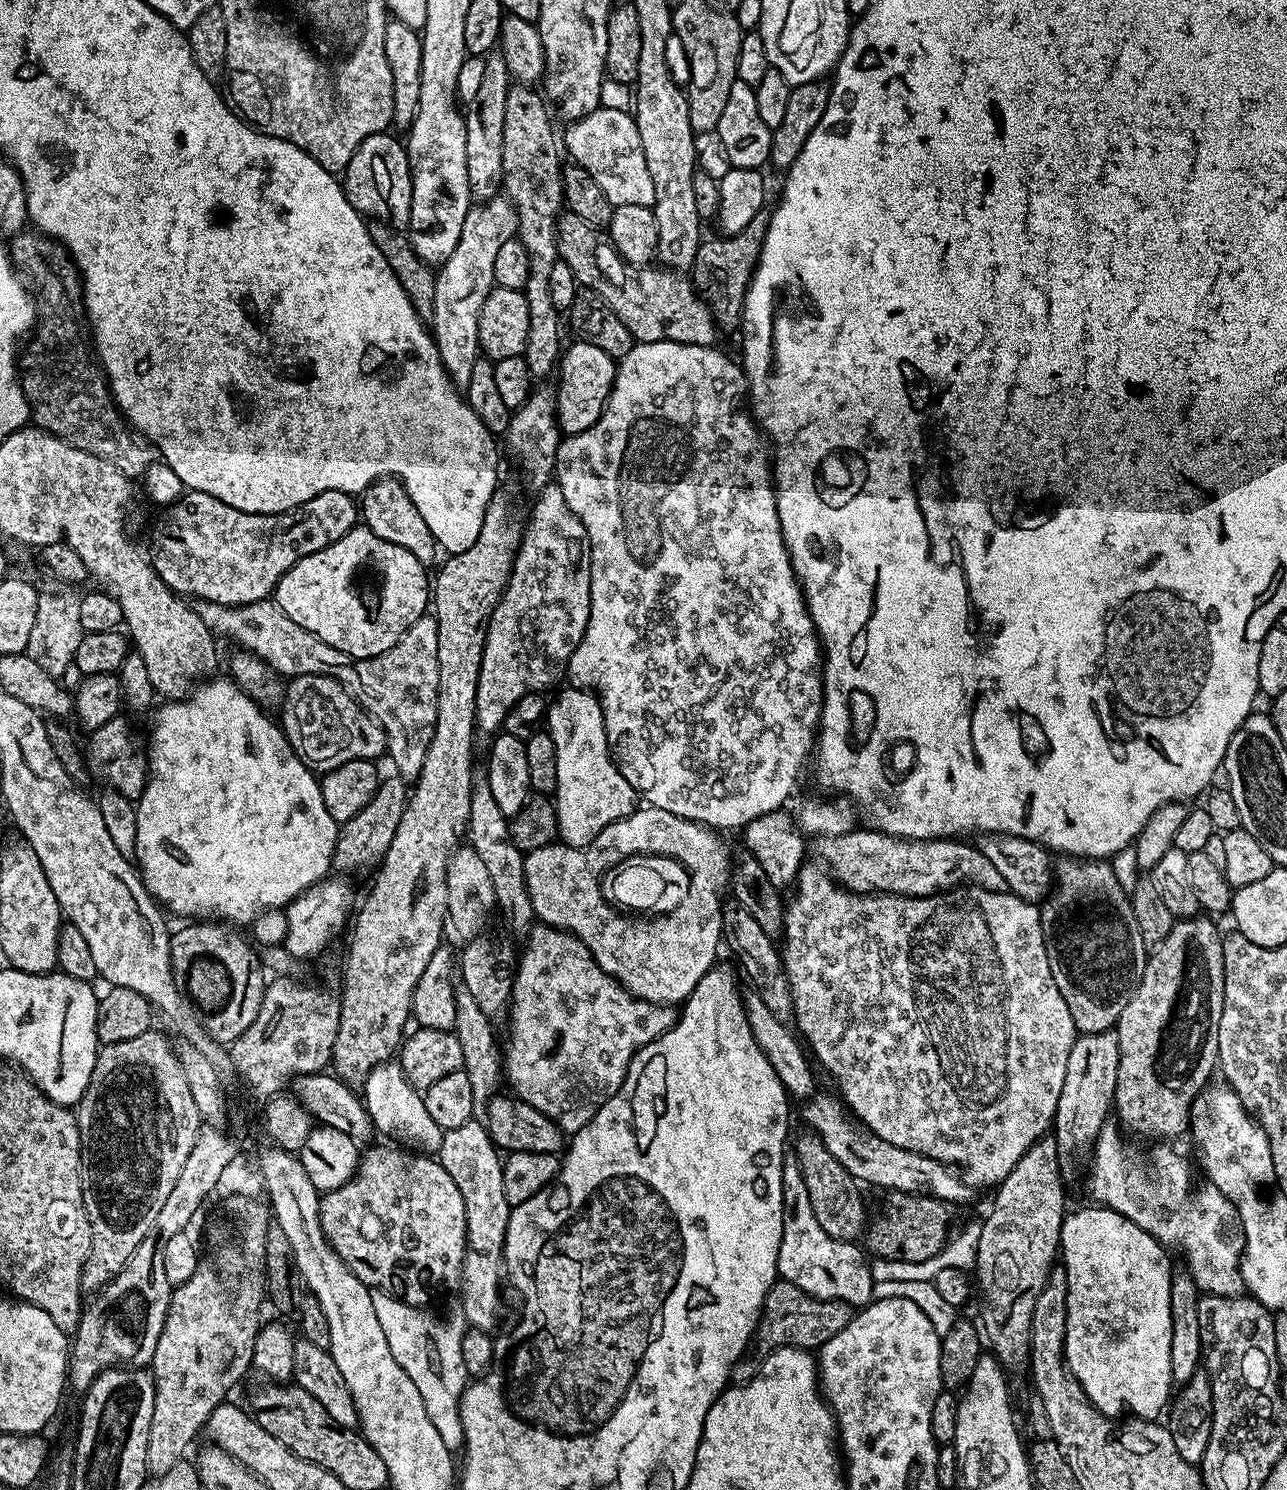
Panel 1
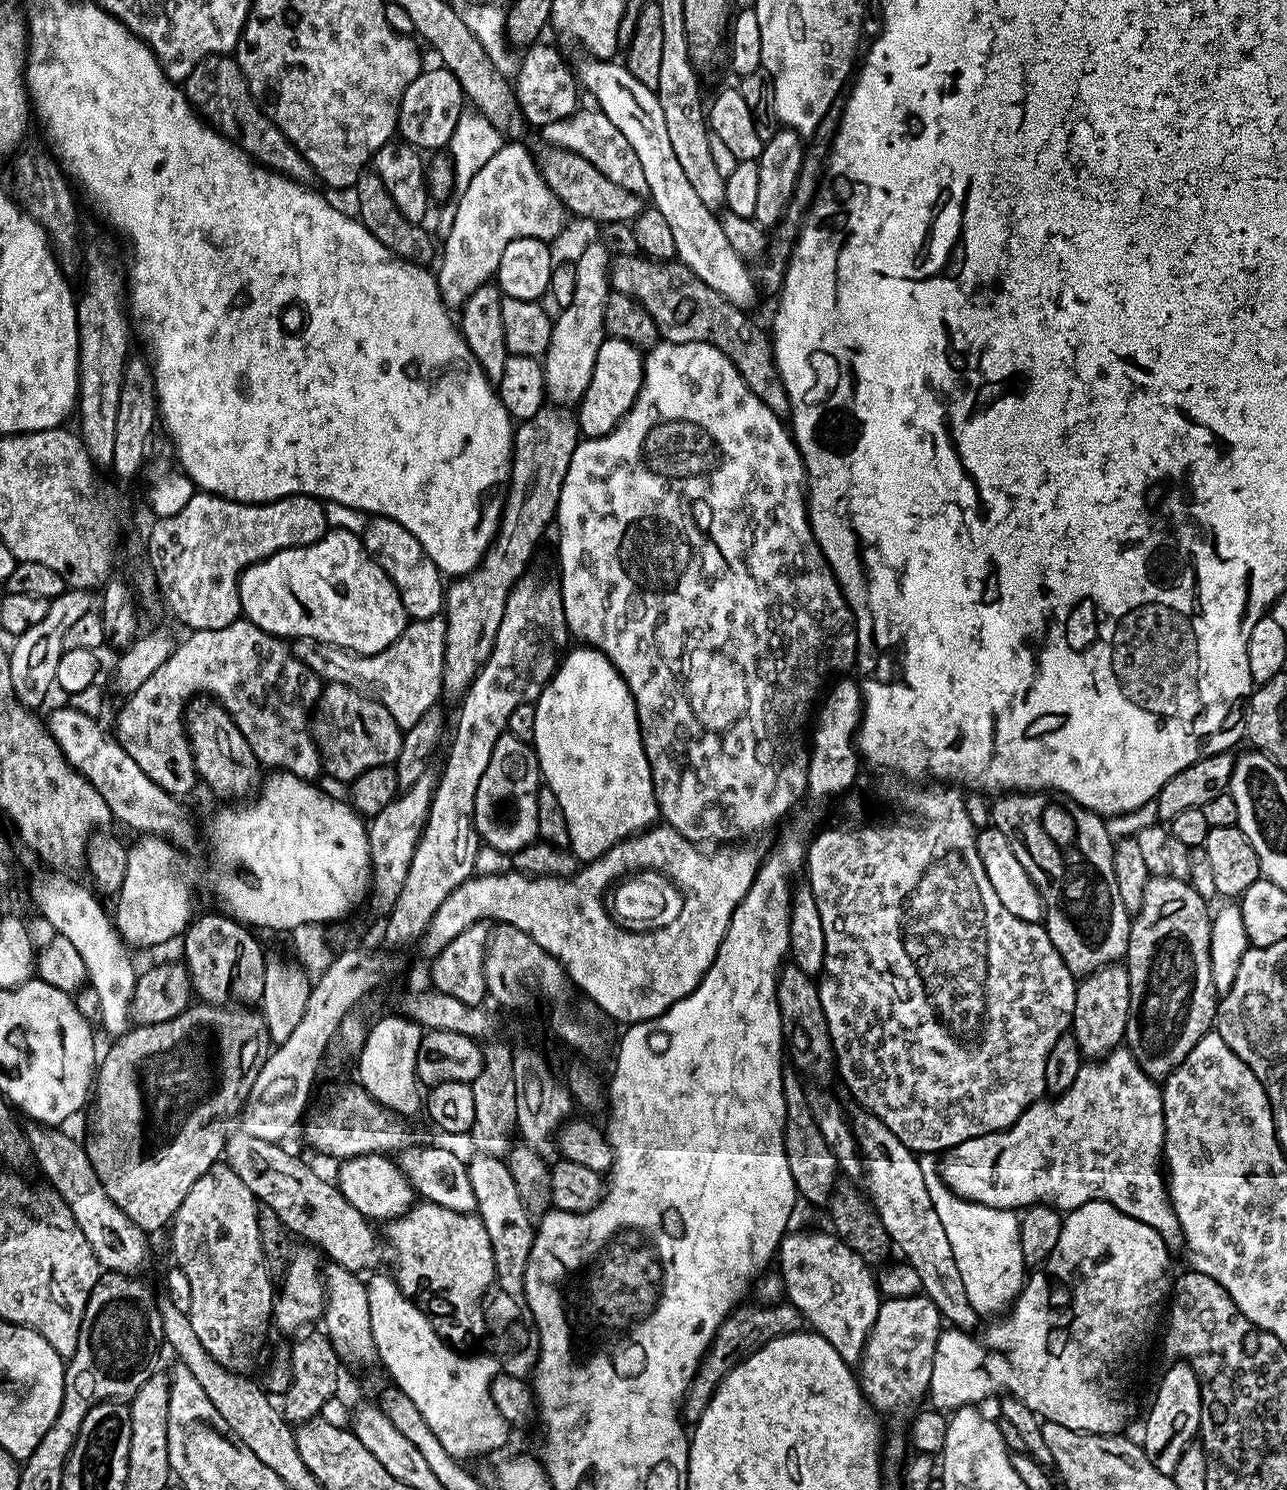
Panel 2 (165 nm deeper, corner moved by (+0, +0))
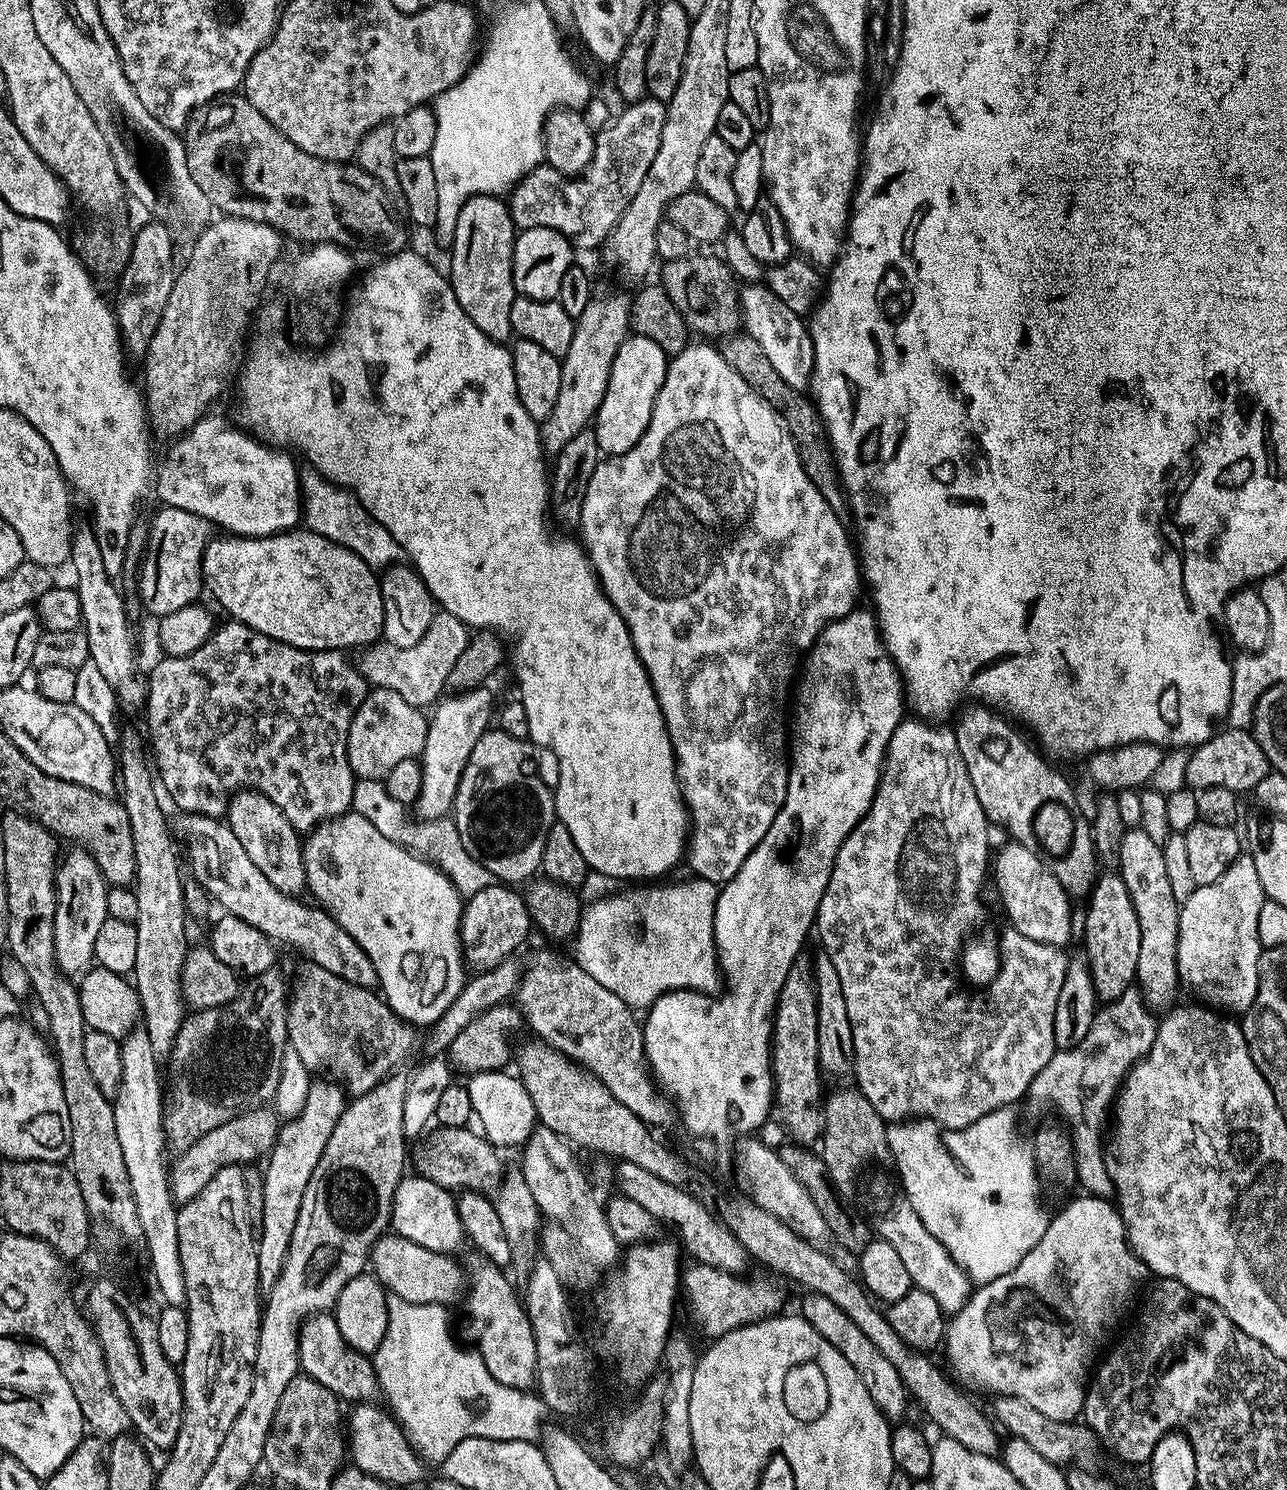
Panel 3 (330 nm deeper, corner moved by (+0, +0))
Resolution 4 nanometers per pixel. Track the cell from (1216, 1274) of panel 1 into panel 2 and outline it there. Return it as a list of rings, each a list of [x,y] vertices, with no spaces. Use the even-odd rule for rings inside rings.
[[[1127,1046],[1112,1049],[1099,1060],[1081,1063],[1074,1086],[1052,1099],[1041,1098],[1003,1132],[970,1138],[943,1153],[938,1171],[955,1196],[1001,1210],[1023,1210],[1043,1202],[1067,1214],[1086,1202],[1104,1200],[1122,1214],[1146,1222],[1169,1244],[1181,1243],[1180,1223],[1172,1213],[1162,1171],[1164,1097],[1162,1088],[1138,1066]]]

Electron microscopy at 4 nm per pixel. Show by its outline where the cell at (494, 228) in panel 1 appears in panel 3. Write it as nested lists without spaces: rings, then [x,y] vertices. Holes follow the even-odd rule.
[[[645,98],[637,104],[629,104],[625,112],[615,117],[604,127],[603,132],[596,133],[594,158],[592,165],[579,178],[563,176],[558,170],[541,166],[528,172],[519,180],[507,197],[506,203],[517,229],[553,228],[571,242],[573,249],[596,248],[605,243],[612,235],[614,226],[626,210],[630,198],[638,194],[638,186],[642,186],[642,178],[646,178],[646,170],[650,170],[650,162],[654,162],[654,154],[658,154],[658,142],[662,142],[663,123],[667,120],[665,101]]]

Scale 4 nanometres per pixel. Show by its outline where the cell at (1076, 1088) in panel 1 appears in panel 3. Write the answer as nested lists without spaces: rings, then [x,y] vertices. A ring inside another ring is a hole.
[[[1112,870],[1097,875],[1096,883],[1093,885],[1086,903],[1088,903],[1088,913],[1084,916],[1084,948],[1082,948],[1082,952],[1088,958],[1088,969],[1094,978],[1096,998],[1100,1002],[1117,1000],[1122,998],[1122,994],[1126,994],[1128,988],[1133,987],[1136,979],[1138,946],[1140,945],[1138,916],[1135,914],[1134,904],[1130,898],[1130,891],[1126,888],[1126,883],[1120,875]]]

